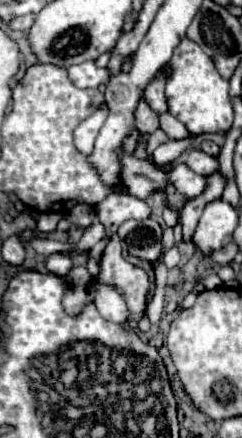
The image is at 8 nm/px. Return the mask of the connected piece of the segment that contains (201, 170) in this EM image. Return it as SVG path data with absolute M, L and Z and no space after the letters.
M191 150L187 154L185 164L191 170L195 170L197 174L205 174L205 176L209 176L209 174L213 174L213 172L219 170L219 160L215 156L209 156L209 154L201 152L201 150Z

